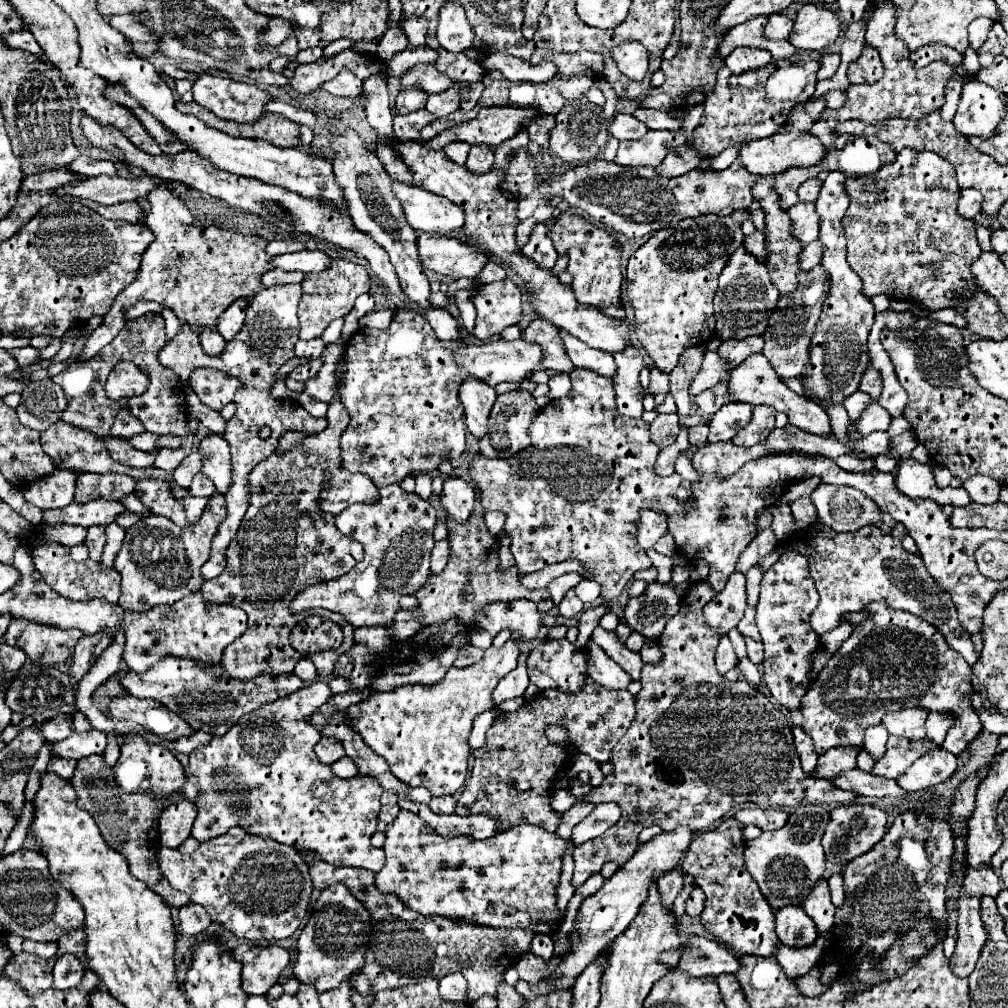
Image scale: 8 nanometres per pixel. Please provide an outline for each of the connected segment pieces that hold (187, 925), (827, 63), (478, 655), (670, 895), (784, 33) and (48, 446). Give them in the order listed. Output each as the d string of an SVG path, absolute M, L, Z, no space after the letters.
M188 902L188 906L180 908L180 934L198 936L210 924L212 924L212 920L208 918L208 912L200 904Z
M824 54L820 56L820 70L818 70L818 80L828 80L834 76L836 68L840 64L840 54Z
M464 646L464 648L460 648L458 658L456 658L454 666L456 666L456 668L472 666L472 664L480 662L480 660L482 660L482 656L484 656L484 652L482 652L480 648L476 648L476 646Z
M672 870L672 872L664 874L656 884L658 884L658 890L660 890L664 906L670 908L674 898L680 894L680 890L684 886L684 874L682 874L682 870Z
M772 14L766 24L766 36L772 40L788 40L792 26L794 26L792 18L788 18L784 14Z
M56 422L54 426L50 426L48 430L44 430L40 434L40 444L44 448L44 452L52 458L54 466L58 470L76 470L78 474L84 474L84 472L94 472L94 474L110 474L110 472L118 472L118 474L128 474L132 478L142 478L142 476L150 476L150 478L164 478L172 484L172 492L176 498L184 498L188 494L188 490L180 488L174 480L172 480L172 474L170 472L164 472L164 470L158 470L158 468L130 468L130 466L124 466L124 464L118 464L110 458L108 450L104 448L104 442L102 438L94 436L92 432L88 430L80 430L80 428L74 428L74 426L68 426L66 422Z

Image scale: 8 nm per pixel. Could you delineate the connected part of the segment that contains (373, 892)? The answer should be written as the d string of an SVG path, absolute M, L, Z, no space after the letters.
M304 858L310 866L312 882L316 890L326 890L332 884L344 884L370 912L372 938L362 972L352 978L352 986L358 994L372 994L386 988L402 988L420 982L426 976L442 978L450 972L460 972L468 980L468 1000L478 1000L482 994L494 996L504 982L504 972L518 960L518 956L530 952L534 938L528 930L504 930L488 926L472 926L448 920L444 916L422 916L392 894L380 894L374 886L374 874L360 868L336 868L322 860Z

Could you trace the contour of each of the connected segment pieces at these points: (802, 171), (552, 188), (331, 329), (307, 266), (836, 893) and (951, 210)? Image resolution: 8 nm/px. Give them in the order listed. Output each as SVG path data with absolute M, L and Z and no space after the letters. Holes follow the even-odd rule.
M822 164L818 166L810 166L810 168L792 168L784 174L776 174L774 180L776 180L776 190L780 194L780 206L788 208L788 206L794 206L798 204L798 188L802 182L806 182L808 178L816 176L818 170L824 168Z
M520 130L516 138L502 142L494 148L494 166L504 170L500 190L510 192L518 198L518 250L530 240L530 234L536 224L554 216L554 208L560 200L566 200L572 208L580 210L594 222L606 224L614 232L620 232L628 238L640 238L654 234L656 230L668 228L672 222L680 222L684 218L696 218L702 214L728 216L734 210L748 208L754 201L751 190L758 179L758 175L750 174L740 160L736 160L730 168L722 172L696 168L678 178L664 178L654 168L628 168L616 166L608 160L598 160L588 162L582 168L566 170L564 174L550 174L543 180L540 177L540 168L537 170L535 167L542 164L528 150L526 130ZM508 154L512 154L512 158L508 158Z
M339 317L326 328L326 332L322 334L322 340L326 342L326 344L330 344L332 342L335 342L340 338L341 331L344 325L345 317Z
M302 250L302 252L294 252L294 254L274 256L270 264L274 268L282 268L282 270L302 270L304 274L308 274L308 272L326 270L332 264L332 258L326 256L322 250Z
M832 874L828 878L828 884L830 884L830 892L832 892L832 902L834 906L844 906L844 898L846 898L846 888L844 888L844 880L842 880L842 874Z
M902 150L894 164L874 174L848 178L850 208L844 216L848 264L862 278L864 294L888 294L894 300L914 298L932 310L950 308L958 298L978 290L970 262L980 258L974 222L956 214L956 172L934 152Z

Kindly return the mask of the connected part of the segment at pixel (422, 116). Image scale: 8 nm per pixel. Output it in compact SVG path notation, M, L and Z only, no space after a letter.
M392 108L392 114L394 114L394 132L396 132L398 142L406 142L406 140L422 142L420 130L434 120L434 116L428 110L418 110L408 116L402 116L402 114L396 114L396 110Z

